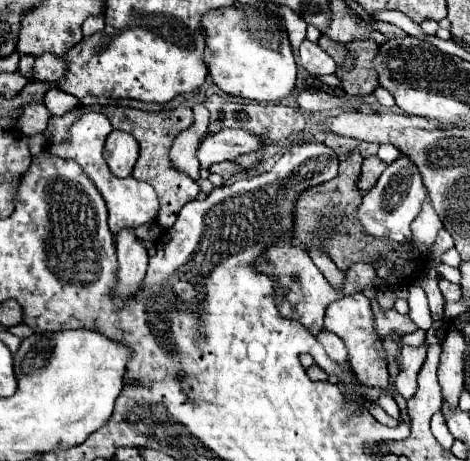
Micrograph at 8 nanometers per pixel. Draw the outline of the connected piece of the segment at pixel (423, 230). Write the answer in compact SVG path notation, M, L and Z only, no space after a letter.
M428 201L424 203L424 211L412 221L410 229L412 229L412 237L416 241L420 241L420 243L424 243L428 247L434 245L436 233L442 229L442 221L438 221L436 211L434 211L434 207Z

